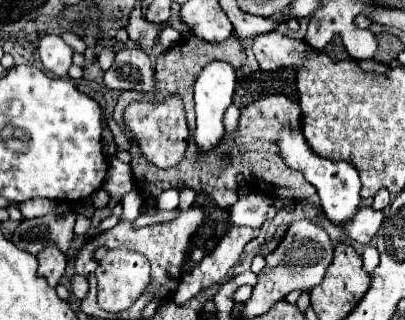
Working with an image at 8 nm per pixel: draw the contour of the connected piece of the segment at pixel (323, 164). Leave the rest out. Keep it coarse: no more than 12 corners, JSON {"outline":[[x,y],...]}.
{"outline":[[284,124],[280,156],[318,190],[332,224],[354,216],[352,162],[320,158],[302,128]]}

